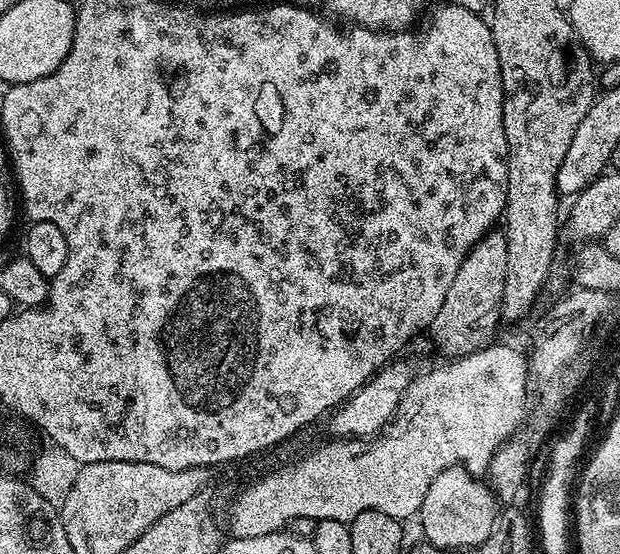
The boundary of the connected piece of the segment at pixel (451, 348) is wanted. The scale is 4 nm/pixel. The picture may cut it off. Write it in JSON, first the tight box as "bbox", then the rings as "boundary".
{"bbox":[427,229,506,357],"boundary":[[[492,229],[469,249],[462,265],[458,265],[458,273],[454,281],[450,281],[450,289],[446,289],[442,309],[438,309],[427,329],[427,334],[432,335],[433,345],[444,357],[469,355],[497,342],[496,330],[502,326],[500,306],[505,289],[506,237],[503,230]]]}

